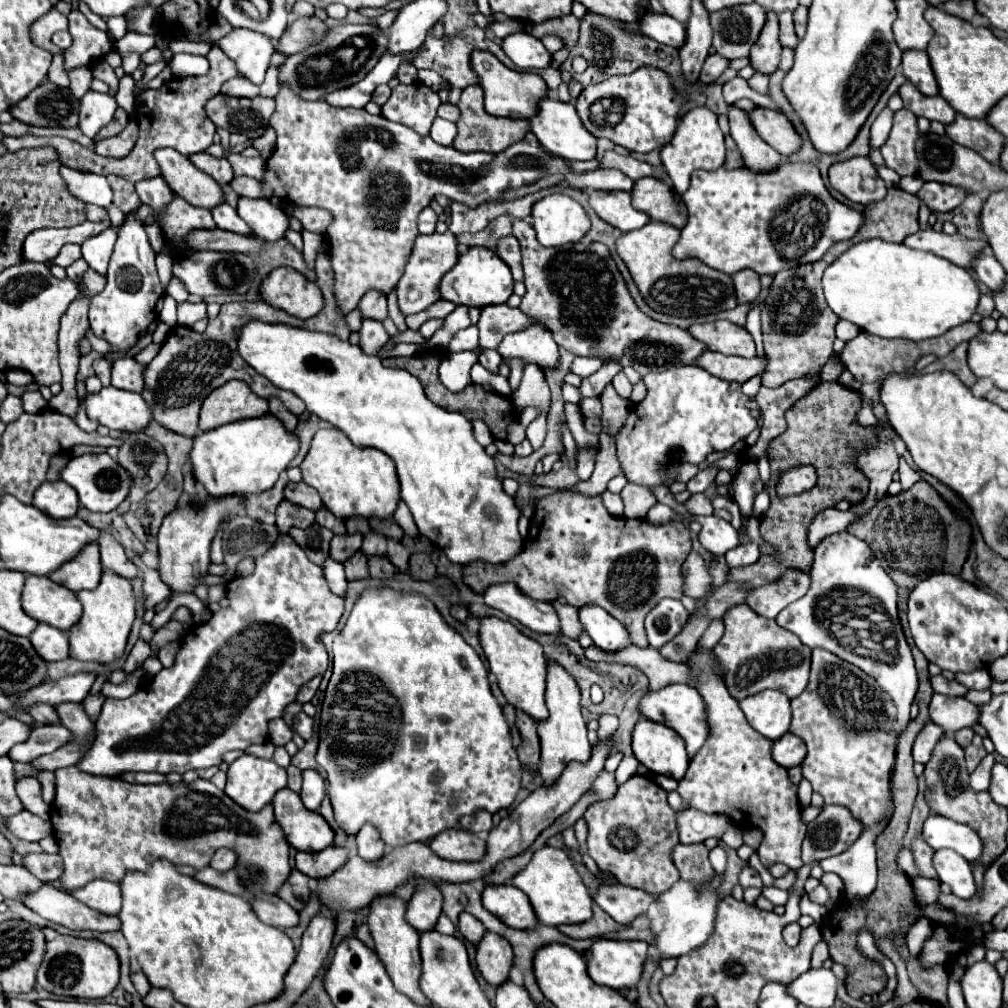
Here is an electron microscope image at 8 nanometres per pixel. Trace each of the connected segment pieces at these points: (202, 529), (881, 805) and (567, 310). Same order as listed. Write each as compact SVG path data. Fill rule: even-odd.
M227 496L227 498L209 498L205 508L193 510L191 506L173 510L159 530L159 576L165 584L169 584L171 592L193 592L195 586L201 584L201 578L207 576L207 568L211 564L209 560L209 546L211 540L219 528L219 524L225 518L235 516L239 504L243 500L239 496Z
M815 648L815 650L813 650L813 662L811 662L811 678L809 678L809 684L807 684L807 688L805 688L797 698L791 700L791 714L793 714L793 720L791 720L789 732L795 734L795 736L799 736L799 738L805 742L805 746L807 746L807 756L805 756L805 760L801 762L803 778L809 780L811 786L813 786L813 790L819 792L819 794L825 798L825 804L841 804L841 806L849 808L849 810L853 812L853 816L863 822L864 828L877 824L877 822L886 818L887 814L889 814L889 806L891 806L891 804L889 804L889 784L887 784L887 778L889 778L889 770L891 770L891 766L893 766L893 762L895 762L895 760L893 760L893 702L891 702L891 698L879 688L879 684L877 684L871 676L867 676L865 672L861 672L857 666L853 666L853 664L849 664L849 662L845 662L845 660L841 660L841 658L837 658L837 656L833 656L829 650Z
M525 220L513 222L513 236L521 244L523 272L525 272L523 282L527 288L519 310L543 320L543 324L547 324L555 342L561 348L567 348L577 356L601 356L603 360L617 360L623 368L631 366L641 376L645 376L649 372L663 372L663 370L669 370L675 366L693 364L695 358L707 350L707 346L701 344L699 340L695 340L687 330L655 322L635 306L635 302L609 254L609 248L605 244L577 242L577 244L561 246L561 248L545 248L535 238L533 226L527 224Z

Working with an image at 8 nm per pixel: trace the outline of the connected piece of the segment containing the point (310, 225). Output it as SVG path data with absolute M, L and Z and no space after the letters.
M285 204L283 208L289 216L295 216L303 224L303 228L309 232L323 234L331 222L331 214L321 208L305 208L305 206L297 206L297 204Z

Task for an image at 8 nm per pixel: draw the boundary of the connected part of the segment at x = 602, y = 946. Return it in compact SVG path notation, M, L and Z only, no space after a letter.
M597 938L589 950L587 974L597 984L613 990L635 988L647 960L647 942Z

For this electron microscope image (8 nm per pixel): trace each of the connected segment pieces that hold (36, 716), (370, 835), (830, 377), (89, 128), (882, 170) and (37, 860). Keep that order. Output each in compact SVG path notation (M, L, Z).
M33 704L27 708L27 712L33 716L33 720L37 724L61 724L57 712L53 706L47 706L47 704Z
M365 824L359 834L357 834L357 848L359 848L359 856L367 862L375 862L379 860L381 856L385 856L385 844L383 840L379 838L379 832L371 826L371 824Z
M831 354L829 360L827 360L827 364L821 370L821 380L823 382L837 382L843 372L845 372L845 366L841 364L839 356L837 354Z
M87 92L81 98L81 106L79 106L79 130L85 136L95 138L95 134L113 120L115 110L117 110L117 102L109 94Z
M877 166L877 174L879 174L879 178L883 178L883 182L885 182L889 188L899 184L899 174L893 172L893 170L887 168L887 166Z
M29 854L25 856L25 868L39 880L57 880L63 872L63 860L59 854Z

